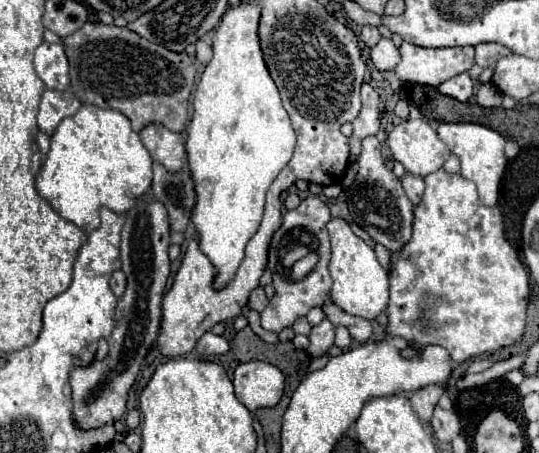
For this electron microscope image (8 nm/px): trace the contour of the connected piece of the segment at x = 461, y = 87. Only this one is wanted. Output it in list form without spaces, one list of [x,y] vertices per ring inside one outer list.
[[[464,72],[464,74],[458,74],[450,80],[446,80],[444,84],[440,84],[438,90],[446,96],[452,96],[452,98],[460,100],[460,102],[468,102],[468,98],[474,92],[474,86],[472,86],[472,80],[470,80],[468,72]]]

